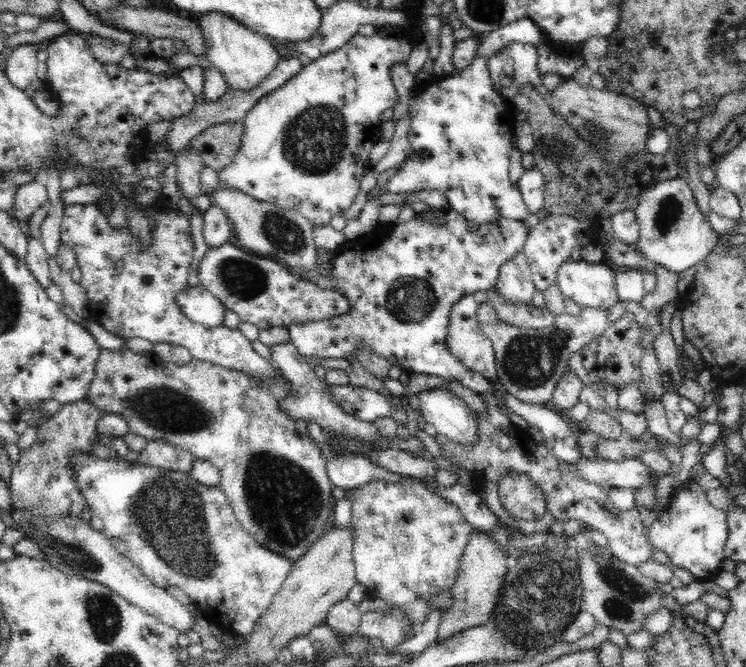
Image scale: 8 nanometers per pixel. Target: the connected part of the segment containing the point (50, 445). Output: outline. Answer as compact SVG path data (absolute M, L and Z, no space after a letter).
M82 399L72 404L63 404L56 415L37 428L36 442L21 453L9 478L14 509L45 518L82 517L80 513L87 504L78 489L78 483L74 481L74 458L78 452L92 453L92 444L101 442L97 423L103 416L98 408Z

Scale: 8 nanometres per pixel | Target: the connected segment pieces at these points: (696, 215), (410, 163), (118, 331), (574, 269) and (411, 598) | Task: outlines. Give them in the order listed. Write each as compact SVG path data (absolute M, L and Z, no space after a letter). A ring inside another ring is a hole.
M680 177L652 184L642 190L633 209L639 226L636 250L666 271L680 274L696 267L719 244L718 233L700 211L688 183Z
M526 16L492 32L477 33L475 37L479 40L478 48L466 68L455 70L445 78L432 76L430 83L424 86L416 81L408 108L411 124L407 134L410 144L407 156L411 157L406 157L403 167L388 179L385 192L409 194L439 190L445 194L450 209L479 226L500 217L525 220L529 215L528 207L509 173L515 109L496 89L488 71L488 58L513 42L537 45L540 29ZM424 150L428 152L426 157L415 155Z
M70 204L63 208L62 222L60 224L60 240L66 246L71 246L79 263L77 266L82 271L80 286L86 290L91 314L96 316L99 324L107 331L114 333L122 339L136 337L152 344L168 343L173 346L182 346L188 349L194 359L220 365L228 369L240 369L254 377L256 381L267 381L272 377L279 377L283 373L271 362L259 356L239 329L226 326L206 328L191 322L179 308L177 297L189 286L194 252L194 240L190 229L188 215L175 209L160 208L155 212L155 227L151 230L149 245L140 245L132 231L126 226L114 229L108 223L108 213L98 205Z
M581 258L576 261L571 259L562 262L557 273L555 284L558 285L558 289L565 299L572 300L582 309L610 309L619 302L615 283L615 271L612 265L606 262L594 264Z
M402 476L398 482L372 480L364 486L345 491L344 497L352 499L350 526L354 535L352 558L356 582L366 586L367 598L382 598L389 608L402 609L412 624L420 625L431 610L429 600L441 590L450 589L456 582L465 544L475 529L468 524L459 508L414 476Z

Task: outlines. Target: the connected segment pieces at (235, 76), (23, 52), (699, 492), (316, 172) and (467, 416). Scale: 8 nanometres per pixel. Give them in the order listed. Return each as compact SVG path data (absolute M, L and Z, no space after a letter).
M205 12L199 15L198 21L206 39L206 54L199 58L199 64L202 67L212 65L220 70L233 92L254 90L282 59L276 43L222 12Z
M36 43L21 44L14 48L7 58L5 75L10 83L22 92L37 78L38 62L42 59L38 58L37 54L41 47L43 45Z
M693 480L677 488L666 510L651 524L648 538L654 549L665 552L673 567L688 570L696 579L711 579L722 570L729 535L726 512L717 509L705 492Z
M385 24L369 37L356 33L338 50L304 65L282 88L265 94L242 119L245 127L240 148L232 162L218 173L220 182L256 200L296 209L315 227L344 214L359 192L364 171L372 167L369 149L379 138L383 123L380 116L398 102L390 67L408 60L414 44L390 44L390 38L404 32L408 32L408 27Z
M443 387L422 390L417 396L419 398L421 415L426 419L426 422L436 427L437 434L464 446L470 446L470 444L476 444L478 442L479 431L477 416L475 416L476 413L458 395Z

